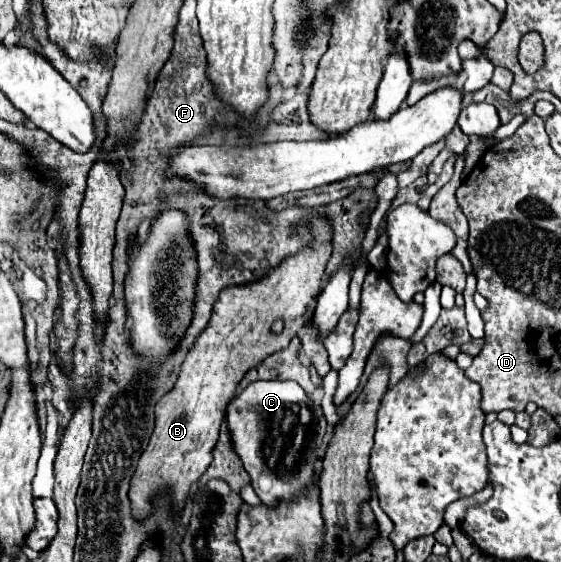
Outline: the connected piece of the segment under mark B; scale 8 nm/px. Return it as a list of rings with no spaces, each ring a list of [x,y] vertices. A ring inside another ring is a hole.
[[[327,215],[307,217],[303,219],[303,223],[311,227],[311,235],[313,235],[313,241],[307,247],[299,249],[295,255],[289,255],[283,263],[279,263],[279,267],[273,267],[271,275],[267,275],[265,279],[259,279],[255,283],[245,283],[245,285],[231,285],[221,291],[219,299],[215,301],[213,315],[207,323],[207,329],[201,331],[201,335],[195,339],[193,347],[189,349],[181,365],[181,373],[175,387],[155,405],[155,415],[157,415],[155,429],[153,429],[147,449],[143,451],[139,459],[139,465],[129,485],[131,511],[137,521],[145,521],[151,515],[153,497],[157,491],[169,491],[173,511],[175,513],[183,511],[191,483],[195,483],[211,463],[211,451],[217,443],[219,427],[223,423],[223,409],[227,407],[231,397],[235,397],[239,379],[243,379],[243,375],[251,367],[257,367],[267,355],[285,349],[291,343],[291,339],[299,335],[299,331],[307,323],[311,323],[313,313],[315,313],[311,311],[311,299],[317,299],[321,291],[323,269],[327,267],[327,259],[331,257],[331,223],[327,221]],[[275,319],[285,321],[285,329],[281,335],[271,333],[271,325]]]

